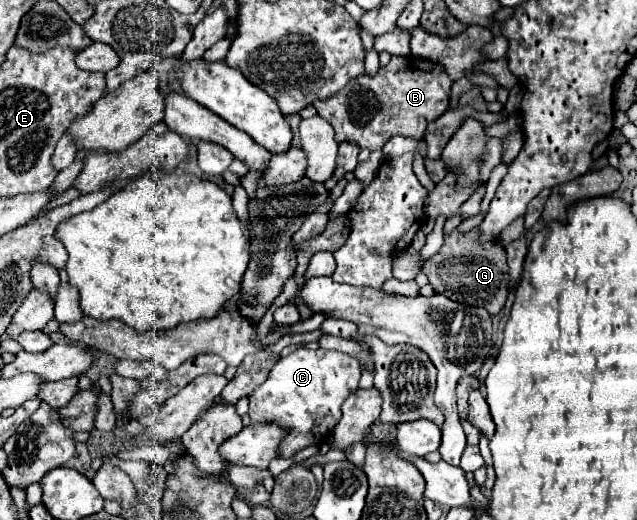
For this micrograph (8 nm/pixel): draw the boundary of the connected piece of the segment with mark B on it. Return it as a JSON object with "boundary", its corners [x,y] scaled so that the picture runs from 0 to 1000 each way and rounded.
{"boundary":[[[617,108],[608,127],[598,127],[589,146],[564,146],[513,192],[501,192],[495,212],[526,246],[526,269],[554,269],[567,285],[598,288],[617,262],[642,262],[661,269],[670,238],[705,208],[708,150],[695,123],[661,115],[651,108]]]}

